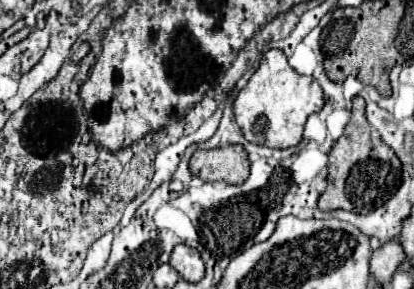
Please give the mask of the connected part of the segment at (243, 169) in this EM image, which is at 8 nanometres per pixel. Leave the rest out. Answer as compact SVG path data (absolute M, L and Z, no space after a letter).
M227 145L209 151L195 151L191 157L191 173L204 181L223 181L237 185L249 177L247 151L239 145Z

